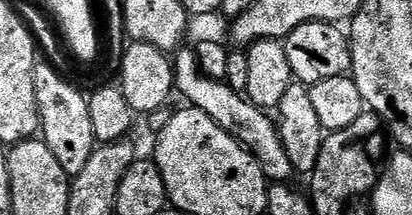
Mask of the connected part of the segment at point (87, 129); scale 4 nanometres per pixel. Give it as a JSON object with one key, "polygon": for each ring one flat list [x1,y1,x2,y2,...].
{"polygon":[[40,60,34,68,34,96,38,100,40,113,39,133,50,148,52,162,73,180,86,167,86,162,98,147,94,120,90,120,89,95,83,94,78,87,71,86,54,67,47,66,44,60]]}

